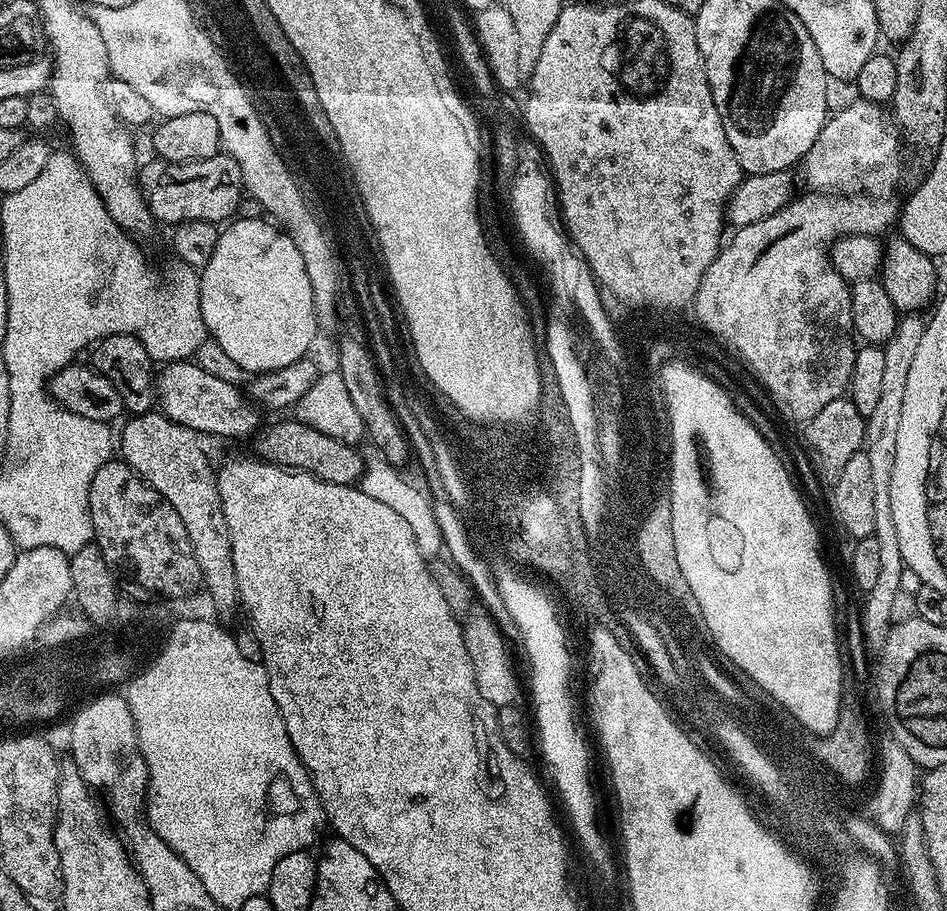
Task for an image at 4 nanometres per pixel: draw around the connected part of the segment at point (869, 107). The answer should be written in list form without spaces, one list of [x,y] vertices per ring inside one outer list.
[[[853,99],[853,104],[848,104],[840,113],[829,115],[828,121],[824,123],[824,128],[818,134],[818,138],[814,142],[814,146],[810,146],[810,150],[804,156],[802,161],[802,169],[804,168],[804,180],[809,184],[811,191],[816,194],[888,194],[892,187],[900,180],[900,140],[902,144],[902,133],[896,127],[891,115],[881,105],[862,100]]]

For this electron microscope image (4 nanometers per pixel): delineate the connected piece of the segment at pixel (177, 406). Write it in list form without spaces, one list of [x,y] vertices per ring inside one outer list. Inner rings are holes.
[[[191,359],[174,360],[165,363],[161,368],[164,369],[161,372],[159,369],[154,380],[154,396],[158,401],[159,411],[174,422],[198,434],[209,432],[212,436],[251,437],[261,427],[261,409],[246,398],[237,385],[222,382],[222,378],[214,378],[214,374],[206,374],[206,370],[202,370],[202,366]]]

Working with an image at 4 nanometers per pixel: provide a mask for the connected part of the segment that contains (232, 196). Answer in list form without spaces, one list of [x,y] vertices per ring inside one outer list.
[[[227,154],[211,156],[205,160],[185,160],[183,164],[172,164],[169,160],[152,158],[138,172],[138,183],[153,221],[160,220],[167,226],[175,226],[187,220],[219,225],[237,215],[236,207],[242,197],[240,167]]]

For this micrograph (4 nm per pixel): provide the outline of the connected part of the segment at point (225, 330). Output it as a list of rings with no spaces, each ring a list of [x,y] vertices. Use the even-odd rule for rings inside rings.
[[[233,219],[225,227],[229,228],[220,232],[214,254],[210,254],[210,262],[199,269],[202,318],[208,327],[209,337],[216,340],[218,346],[222,346],[222,350],[226,350],[226,354],[230,354],[230,358],[234,358],[245,373],[273,372],[309,355],[308,347],[316,336],[318,323],[316,303],[312,297],[310,278],[306,274],[306,262],[302,262],[302,254],[298,254],[298,246],[294,246],[287,231],[267,219],[240,219]]]

